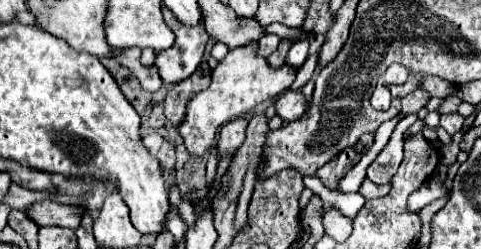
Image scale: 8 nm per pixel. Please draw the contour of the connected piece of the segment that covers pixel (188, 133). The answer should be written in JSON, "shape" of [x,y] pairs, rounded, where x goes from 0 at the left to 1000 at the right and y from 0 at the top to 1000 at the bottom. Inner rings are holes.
{"shape":[[[509,181],[505,197],[480,197],[476,221],[455,245],[447,285],[439,293],[439,341],[401,382],[389,422],[385,486],[372,502],[372,534],[385,566],[385,590],[397,622],[426,622],[447,566],[447,534],[459,502],[484,486],[489,470],[505,470],[522,454],[534,422],[572,398],[580,373],[597,365],[613,325],[620,277],[599,261],[565,273],[555,237],[534,221],[530,181]]]}

